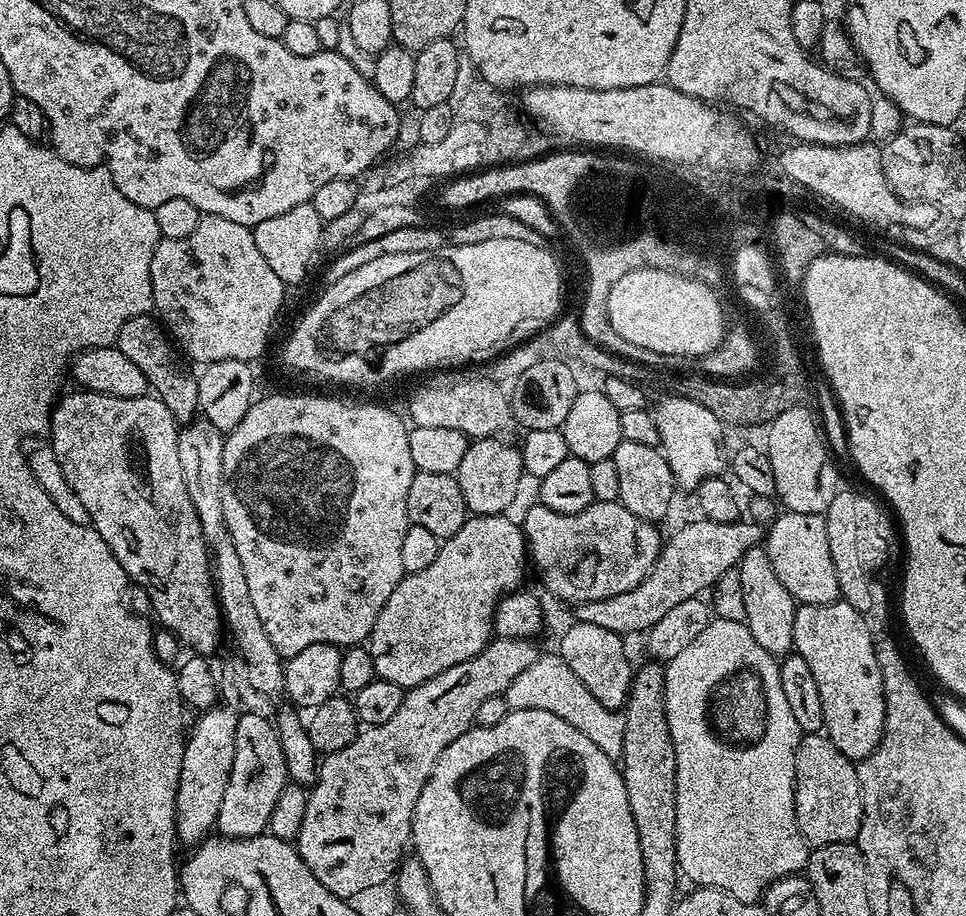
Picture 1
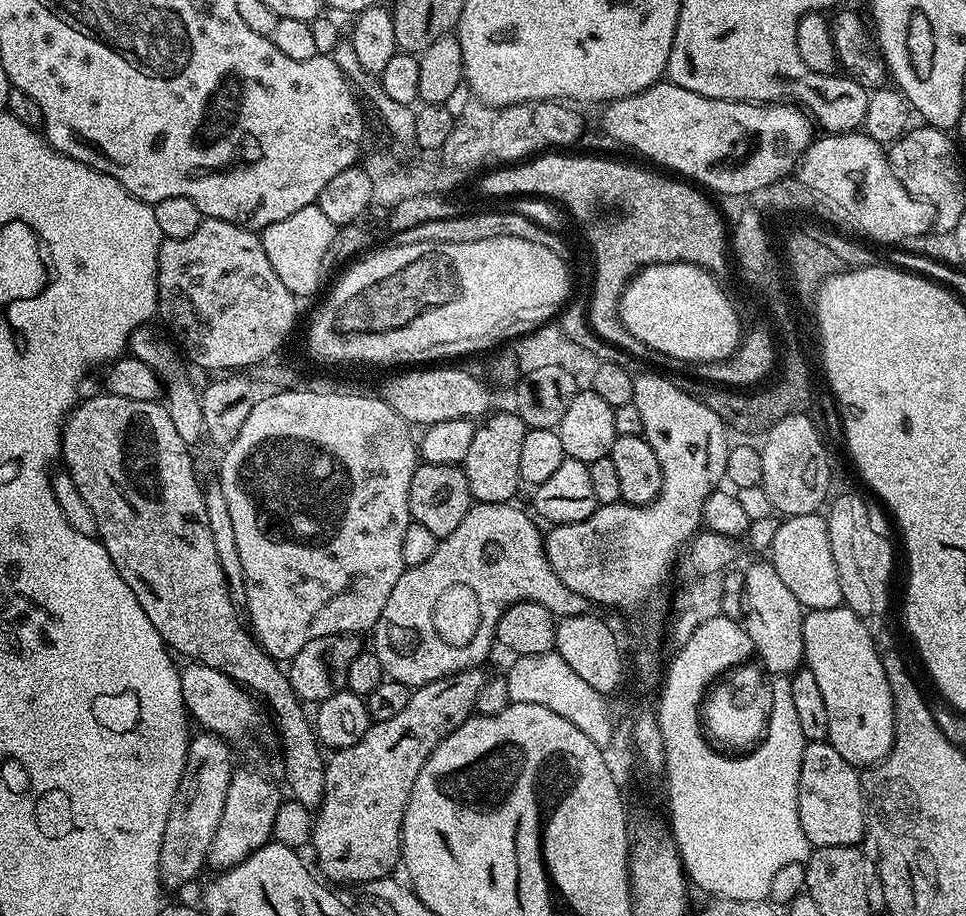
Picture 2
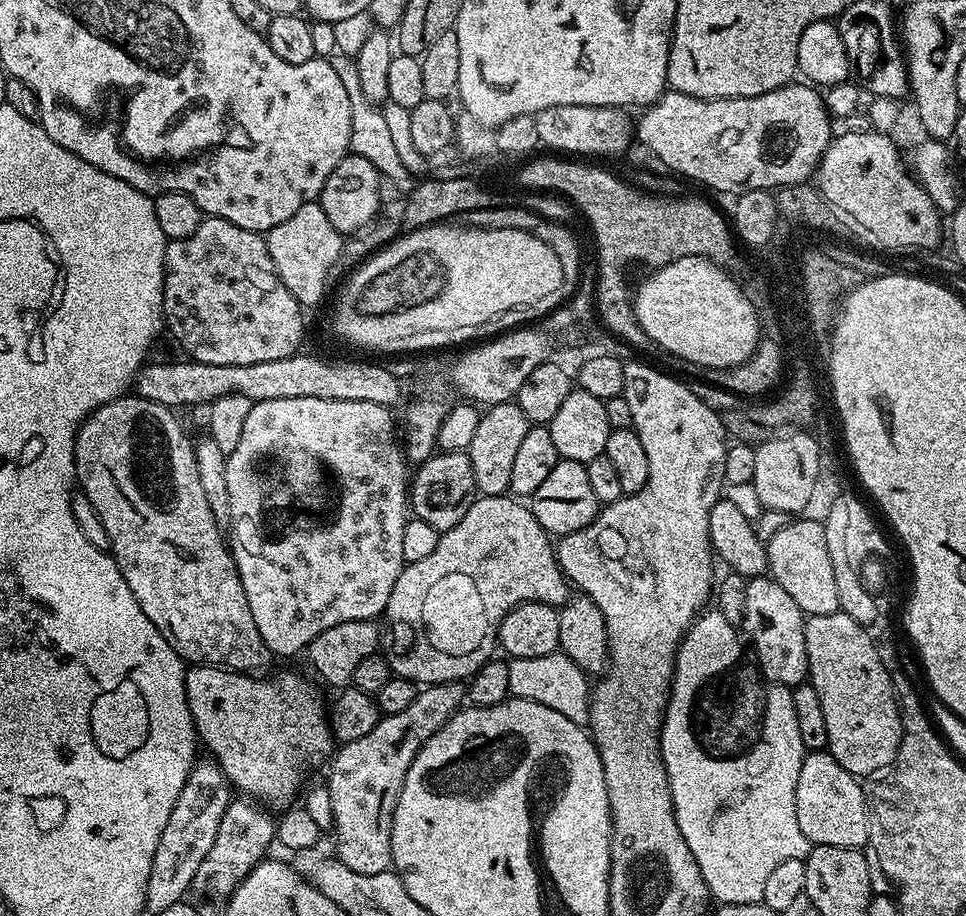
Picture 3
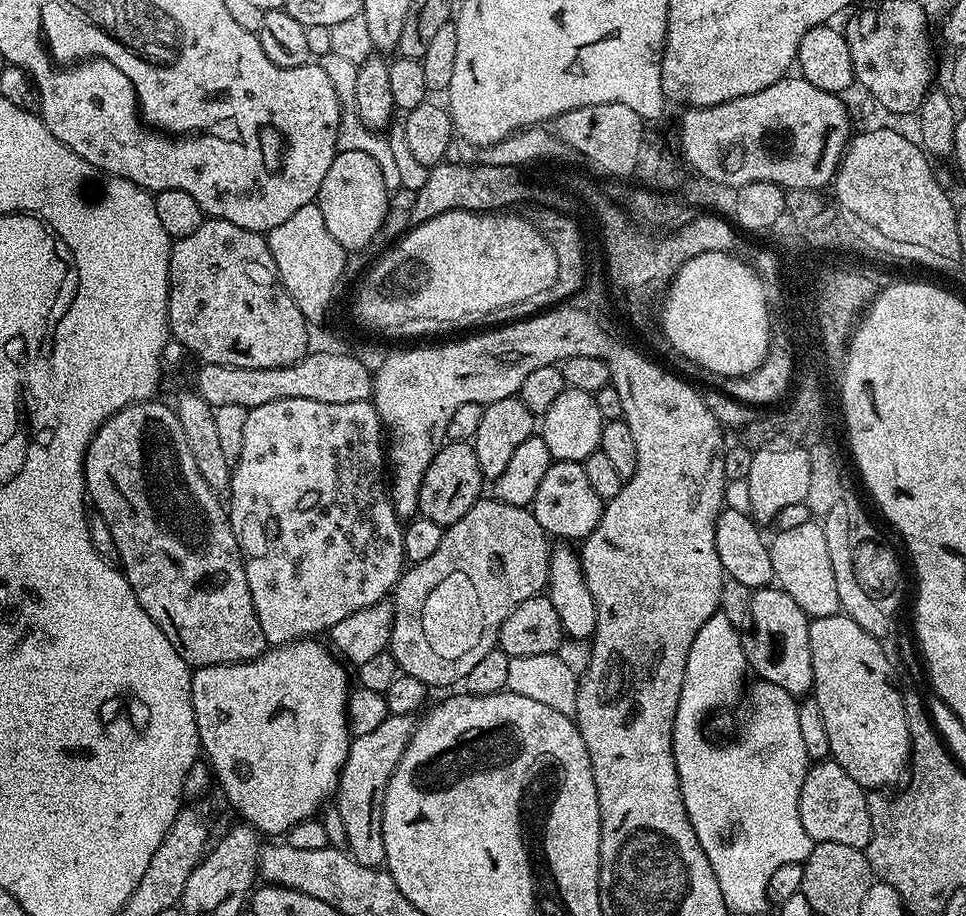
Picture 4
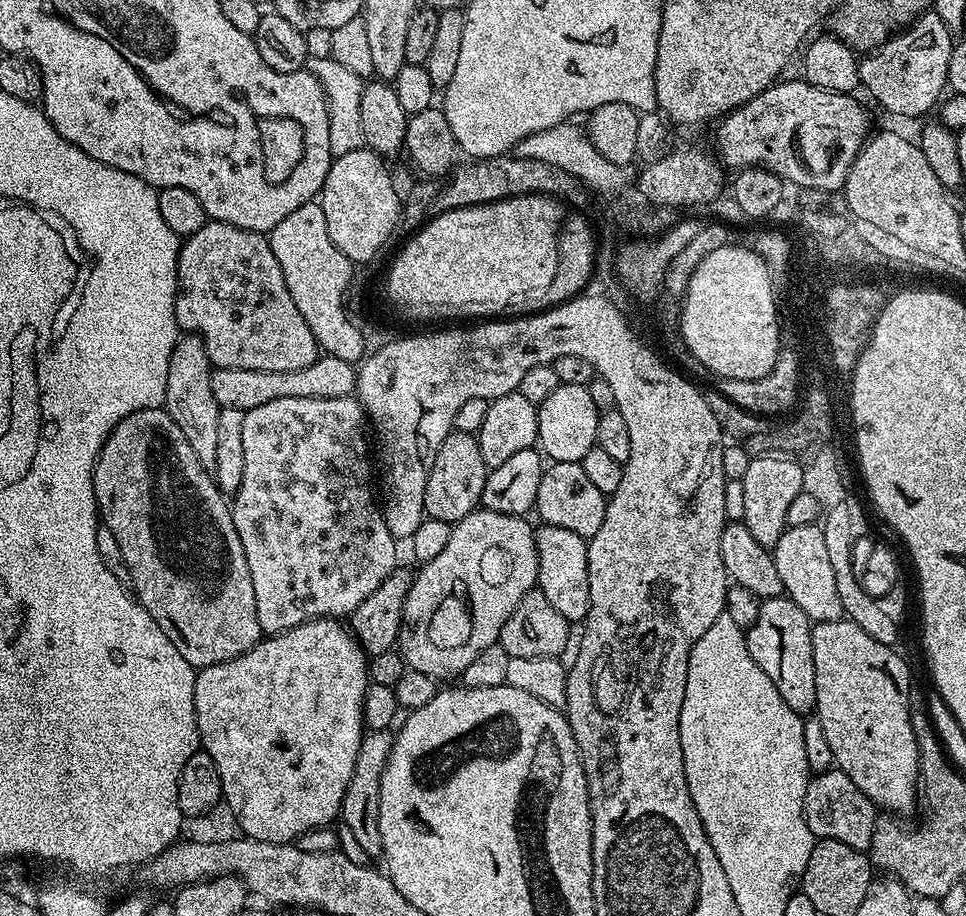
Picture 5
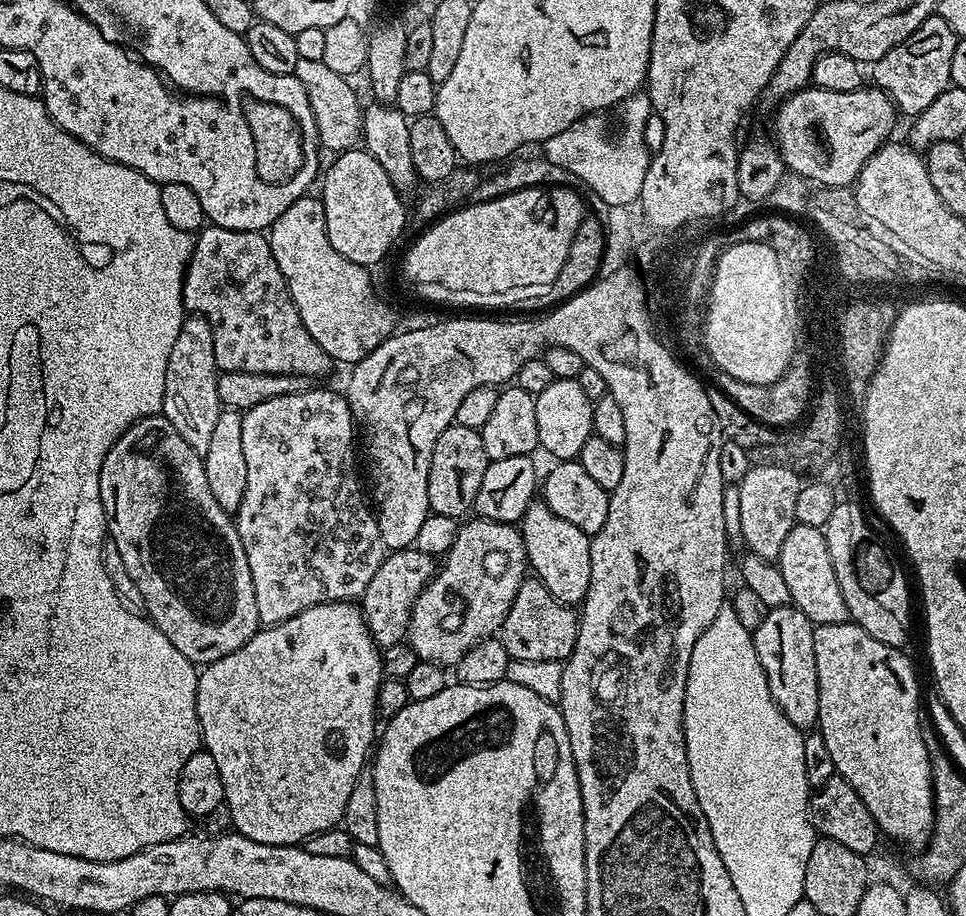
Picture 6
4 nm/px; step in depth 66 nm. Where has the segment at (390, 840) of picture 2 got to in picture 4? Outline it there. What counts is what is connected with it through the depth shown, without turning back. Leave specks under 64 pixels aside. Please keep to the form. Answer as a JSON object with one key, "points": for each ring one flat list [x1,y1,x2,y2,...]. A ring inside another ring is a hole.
{"points":[[388,716,374,731,361,736,352,736,348,746,348,757,340,771,340,786,334,797,335,807,339,808,342,819,346,822,346,836,348,838,347,851,352,859,367,868,380,868,384,864,386,846,382,842,382,810,386,798,386,788,406,746,412,737,414,720,412,716]]}

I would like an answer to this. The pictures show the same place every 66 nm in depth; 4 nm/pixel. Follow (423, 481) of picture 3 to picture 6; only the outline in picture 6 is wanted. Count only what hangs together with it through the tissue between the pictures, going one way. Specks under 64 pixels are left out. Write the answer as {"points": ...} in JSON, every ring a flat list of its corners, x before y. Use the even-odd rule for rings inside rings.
{"points":[[453,422,446,430,442,430,430,454,430,474,426,482,429,509,447,516,467,517,473,511,472,503,478,494,478,486,482,486,489,463,486,446,482,446,477,429]]}

